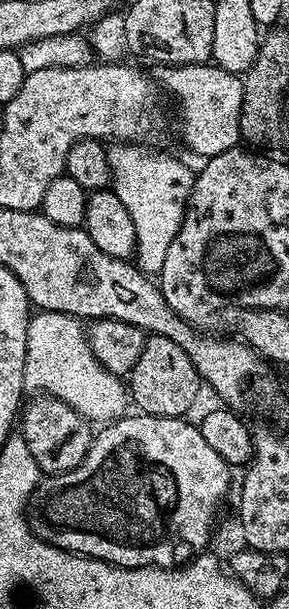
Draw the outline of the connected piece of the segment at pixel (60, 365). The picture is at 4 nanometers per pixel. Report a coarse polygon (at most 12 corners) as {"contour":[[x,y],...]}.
{"contour":[[64,313],[29,320],[24,387],[89,422],[125,412],[126,385]]}

